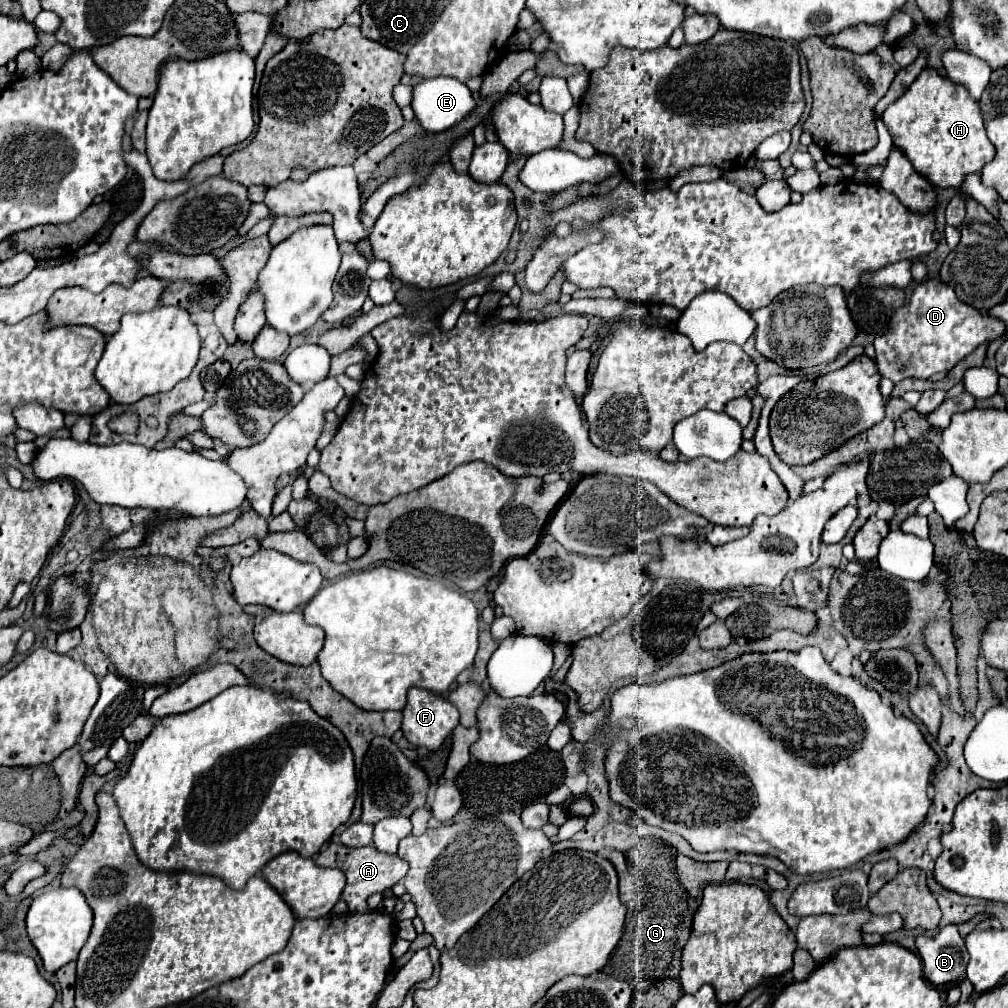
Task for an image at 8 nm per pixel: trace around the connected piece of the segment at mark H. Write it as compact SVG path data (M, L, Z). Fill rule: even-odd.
M925 67L919 73L919 77L907 87L907 91L883 111L883 123L887 125L887 129L893 137L893 145L899 145L899 149L903 149L903 153L907 153L915 171L925 175L931 183L935 183L939 187L959 187L967 173L981 171L983 165L995 157L995 147L989 141L989 137L985 135L979 101L971 97L969 89L951 81L949 77L939 75L931 67Z

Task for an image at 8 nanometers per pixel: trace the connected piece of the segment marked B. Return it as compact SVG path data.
M945 925L935 937L917 935L915 945L923 961L923 975L931 985L953 985L965 979L967 949L957 925Z

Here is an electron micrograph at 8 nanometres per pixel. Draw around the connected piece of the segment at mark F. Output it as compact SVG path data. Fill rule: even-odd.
M409 689L403 709L403 735L415 747L435 751L459 725L459 711L437 693L425 689Z

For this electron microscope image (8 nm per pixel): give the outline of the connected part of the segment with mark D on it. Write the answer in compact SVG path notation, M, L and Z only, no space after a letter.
M929 277L925 283L919 283L913 289L911 301L903 305L903 309L895 311L895 317L891 317L889 333L875 337L875 363L881 377L891 379L893 383L905 377L929 379L935 373L953 369L983 341L997 341L1003 337L1003 321L993 319L989 313L981 313L969 305L963 305L963 301L955 297L955 291L943 285L939 277Z

